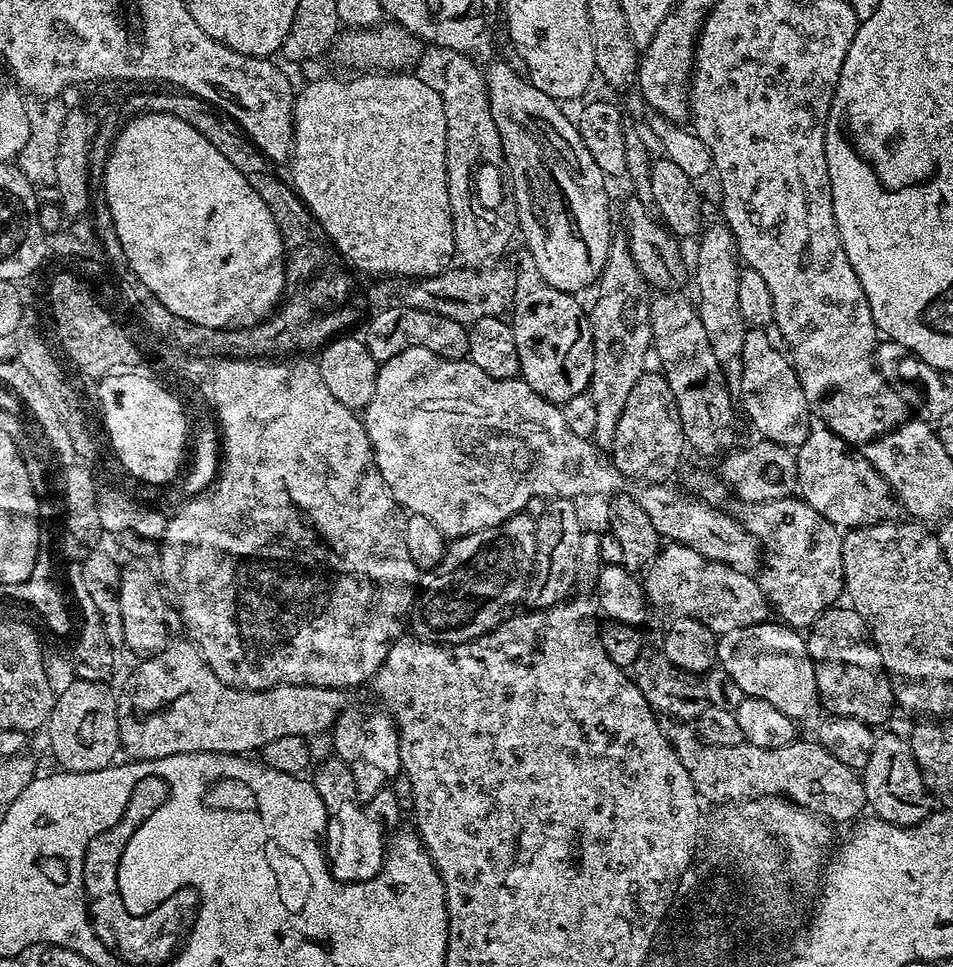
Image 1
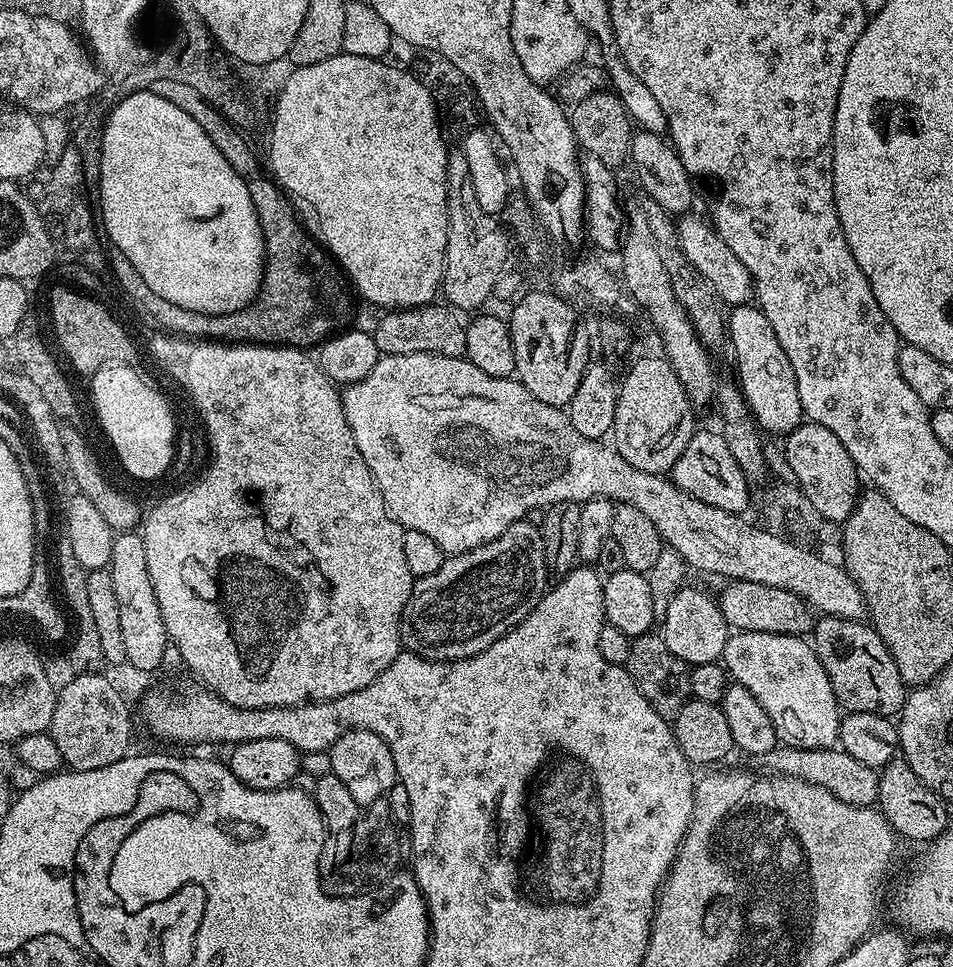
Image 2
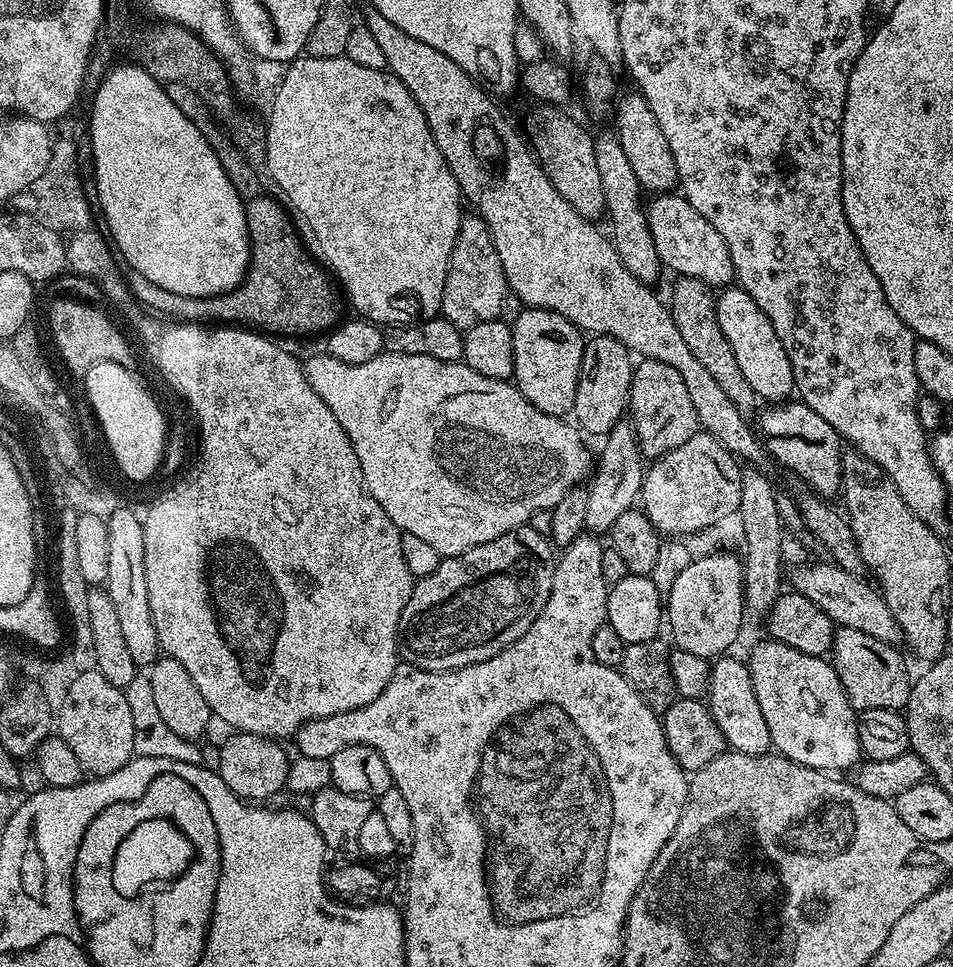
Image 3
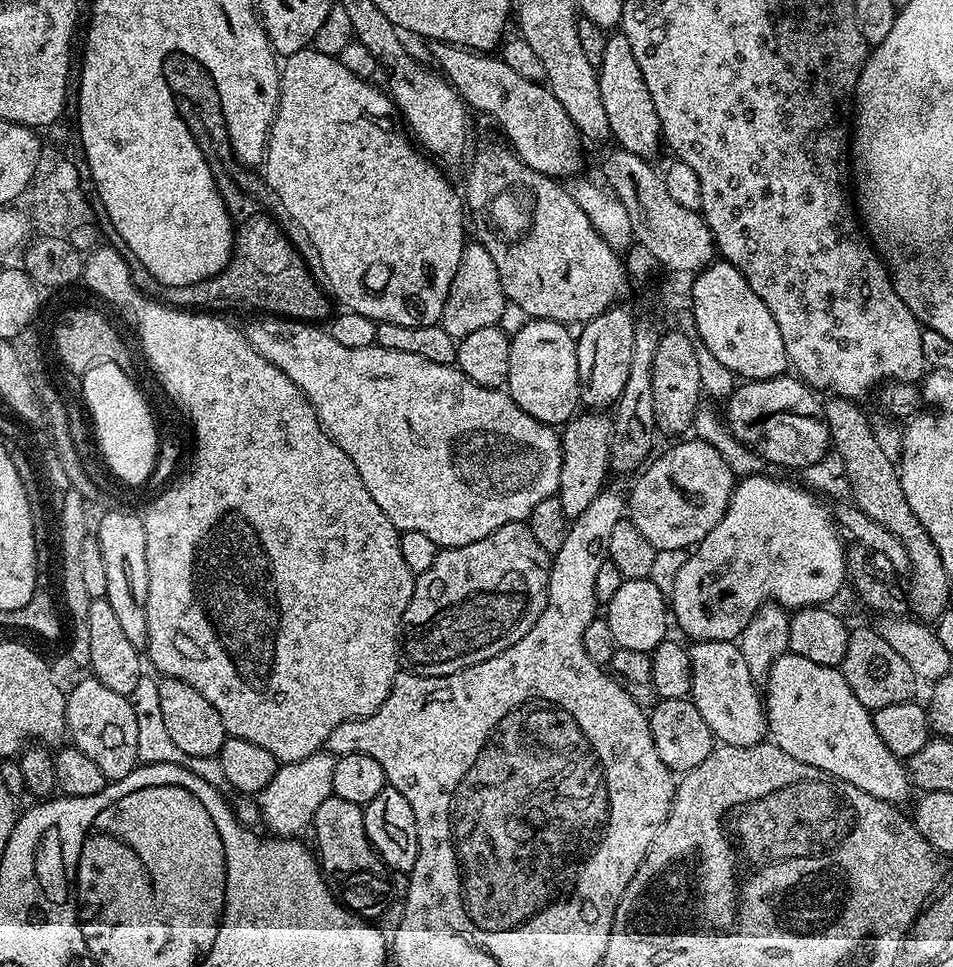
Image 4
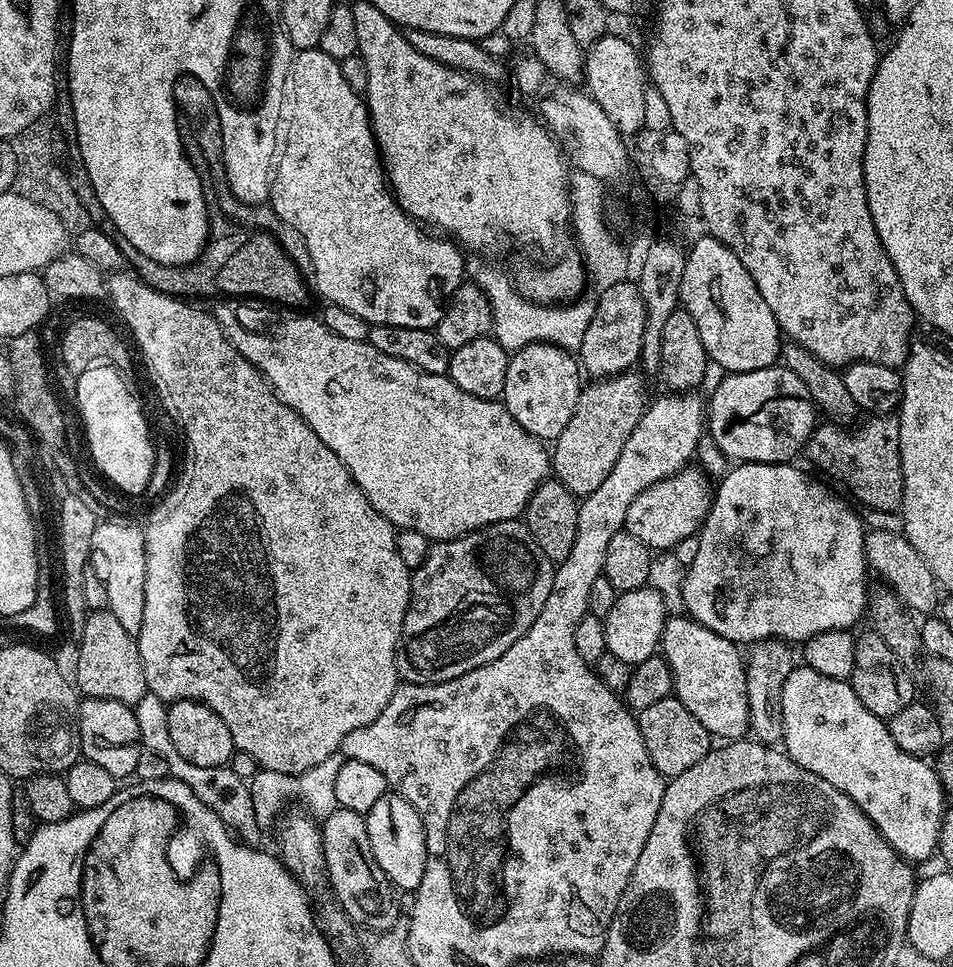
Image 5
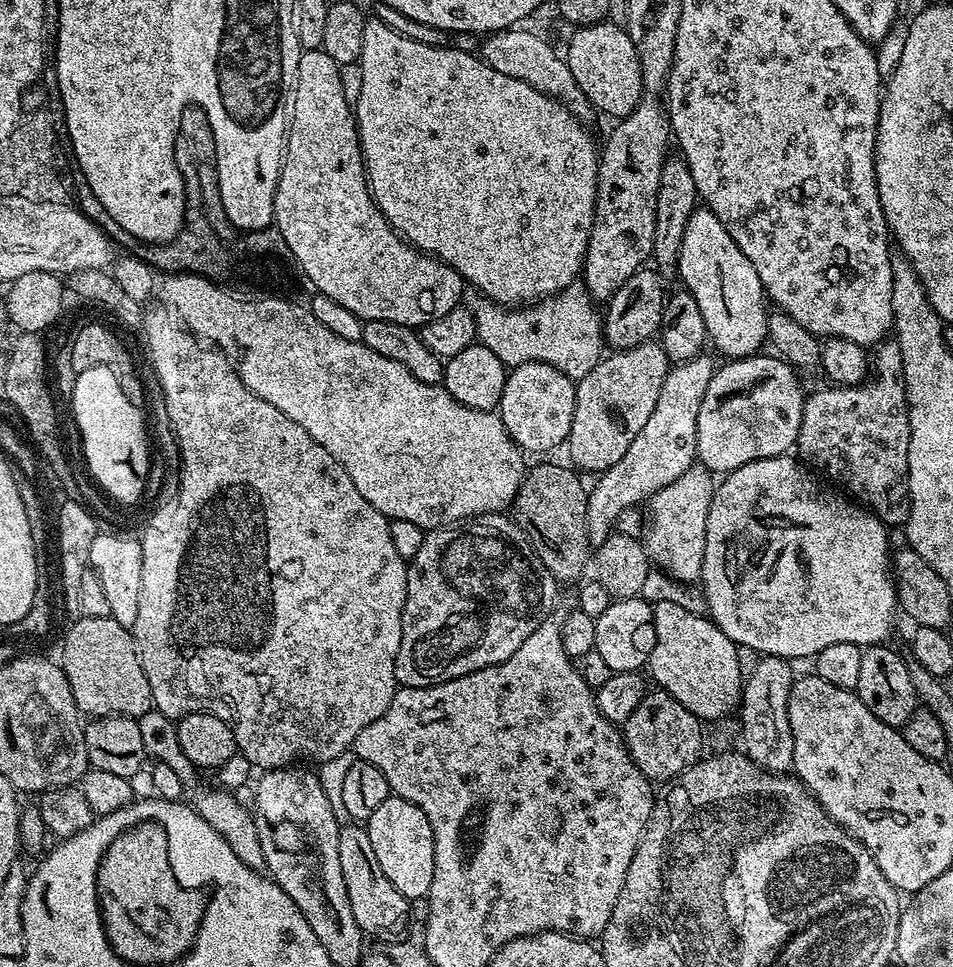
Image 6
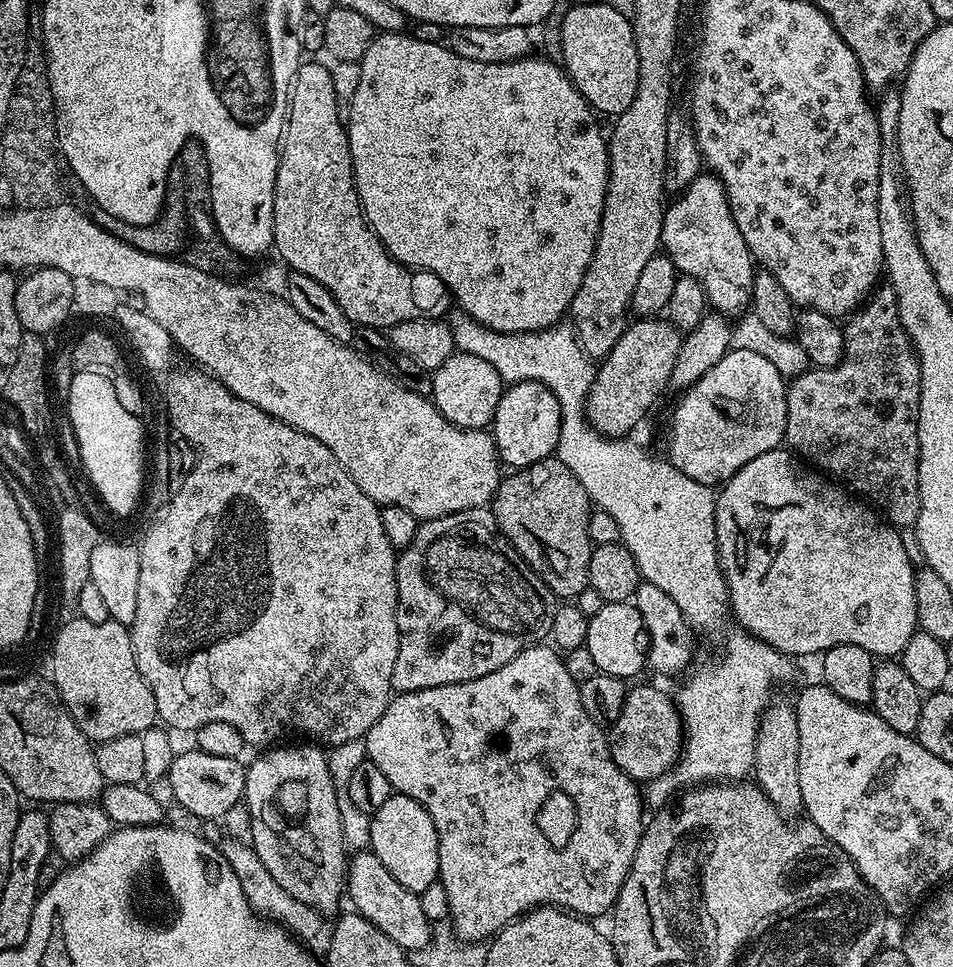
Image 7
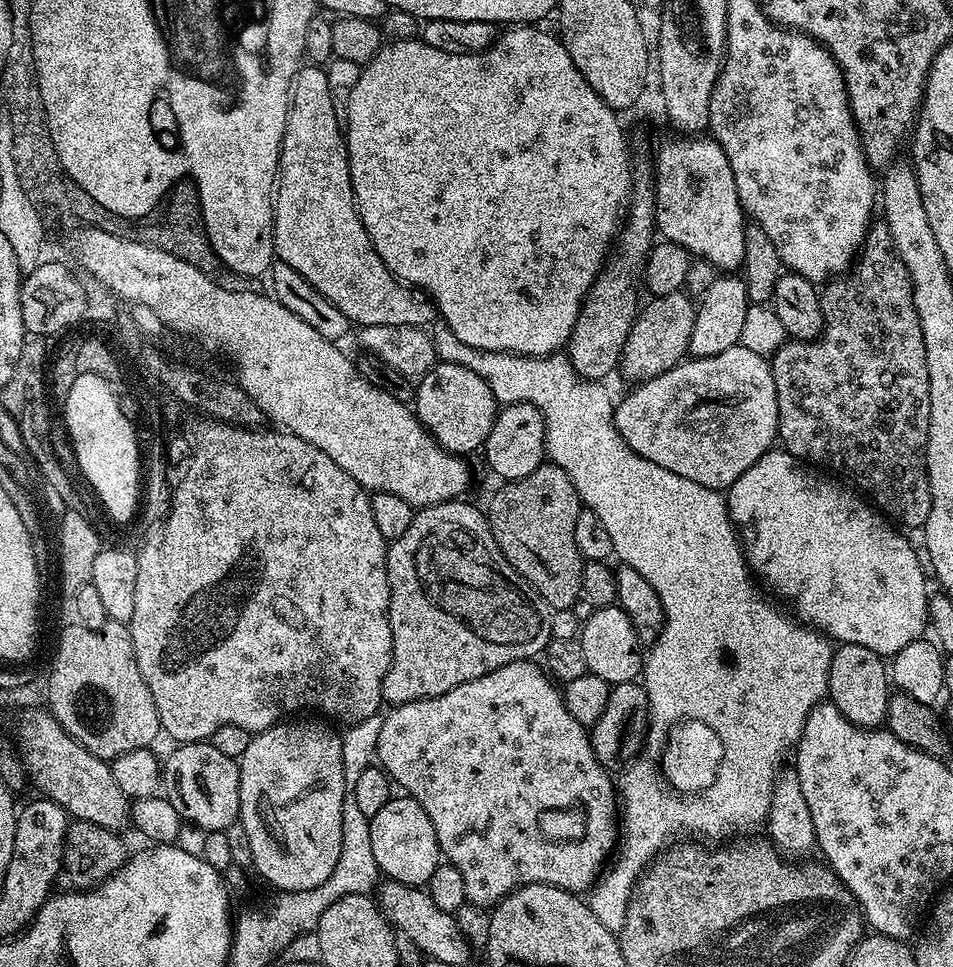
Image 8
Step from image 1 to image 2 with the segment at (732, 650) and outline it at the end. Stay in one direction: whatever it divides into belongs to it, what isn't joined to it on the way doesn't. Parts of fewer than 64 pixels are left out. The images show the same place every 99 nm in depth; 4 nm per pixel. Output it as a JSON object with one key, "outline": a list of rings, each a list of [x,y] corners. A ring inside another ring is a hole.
{"outline":[[[736,630],[726,642],[722,663],[729,677],[746,686],[762,710],[770,714],[783,747],[818,750],[839,741],[842,709],[818,654],[805,637]]]}

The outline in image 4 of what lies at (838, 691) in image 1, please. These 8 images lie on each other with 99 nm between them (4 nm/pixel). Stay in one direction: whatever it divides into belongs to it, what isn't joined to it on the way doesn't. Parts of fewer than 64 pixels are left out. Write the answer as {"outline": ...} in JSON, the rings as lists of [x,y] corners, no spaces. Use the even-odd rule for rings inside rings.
{"outline":[[[872,626],[853,627],[849,631],[842,671],[850,690],[854,690],[854,698],[858,698],[858,702],[869,710],[911,701],[912,691],[918,685],[918,677],[912,673],[910,666],[906,666],[906,662],[902,662],[902,654],[897,654]]]}

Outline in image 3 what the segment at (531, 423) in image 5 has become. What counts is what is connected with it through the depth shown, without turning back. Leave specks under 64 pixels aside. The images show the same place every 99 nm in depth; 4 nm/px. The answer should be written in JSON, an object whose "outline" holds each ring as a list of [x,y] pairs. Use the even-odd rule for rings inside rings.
{"outline":[[[525,307],[524,312],[511,321],[514,338],[514,383],[521,394],[551,416],[567,417],[574,406],[574,394],[578,390],[578,374],[582,366],[582,354],[586,343],[580,329],[562,314],[550,310]]]}

